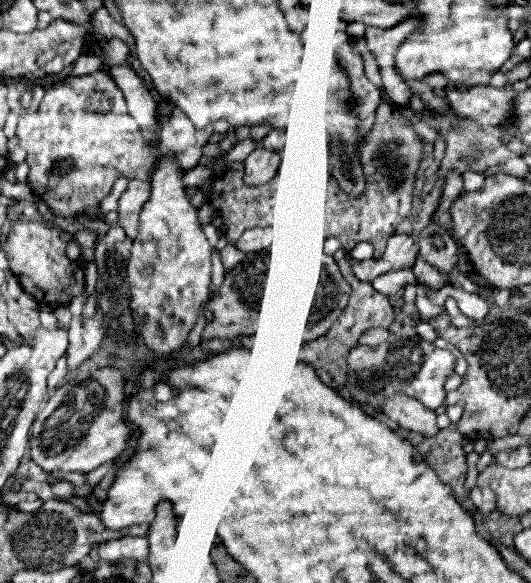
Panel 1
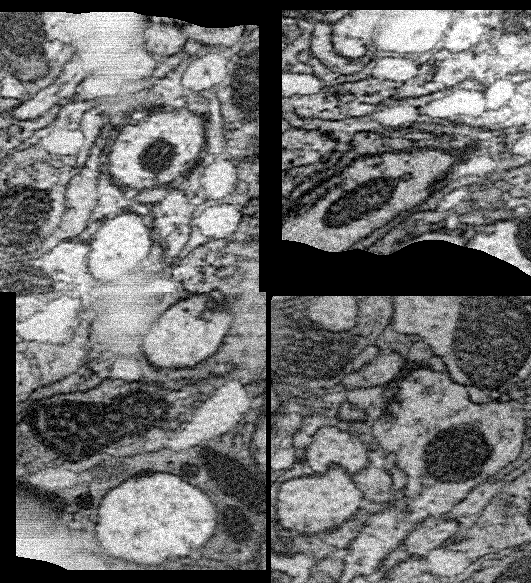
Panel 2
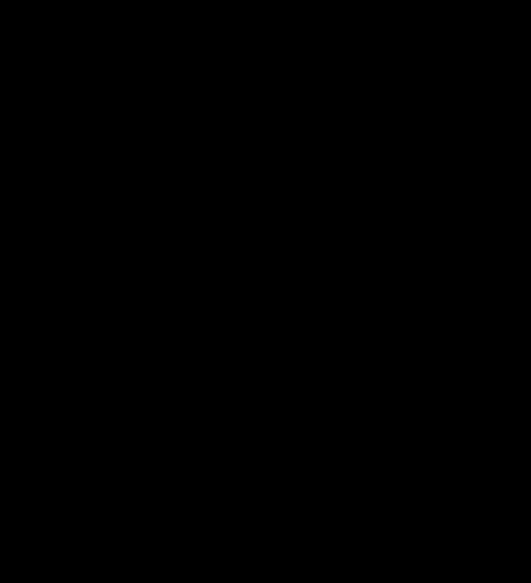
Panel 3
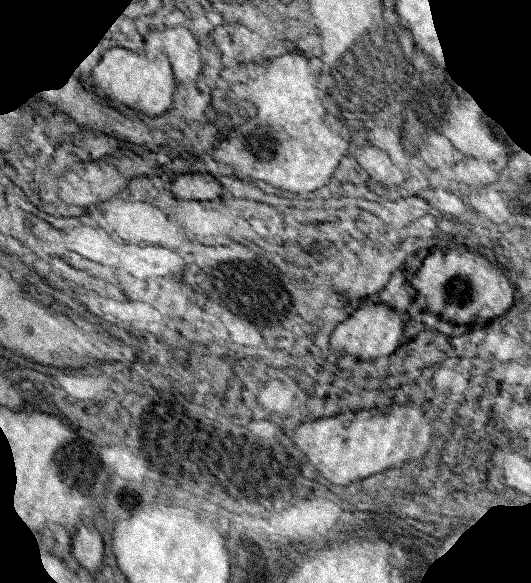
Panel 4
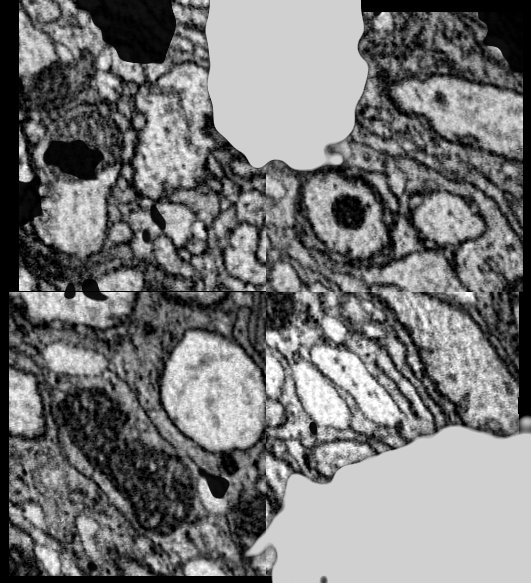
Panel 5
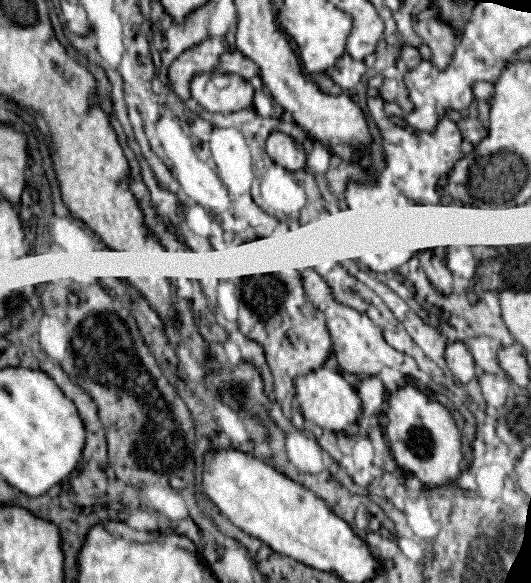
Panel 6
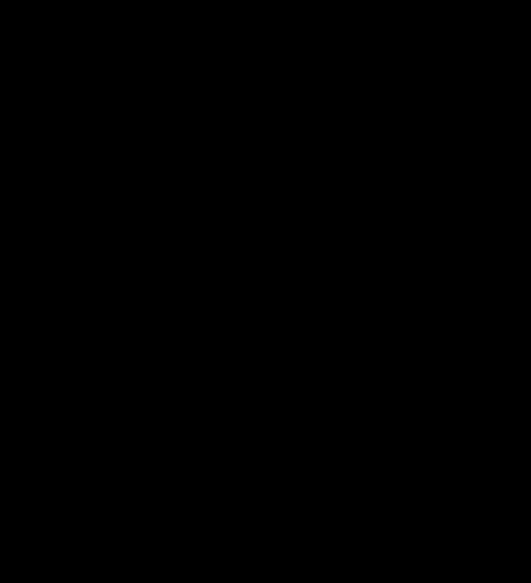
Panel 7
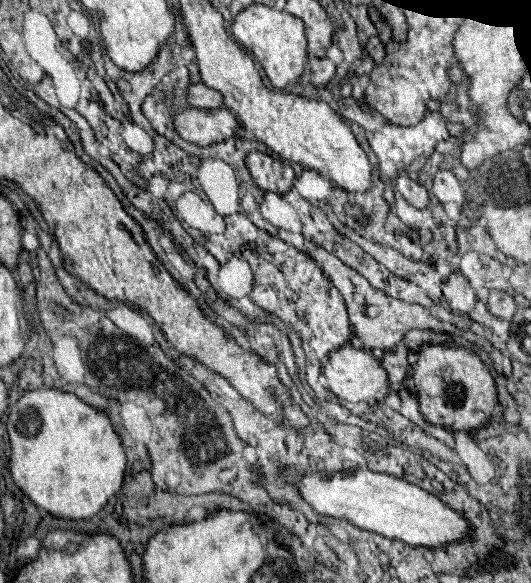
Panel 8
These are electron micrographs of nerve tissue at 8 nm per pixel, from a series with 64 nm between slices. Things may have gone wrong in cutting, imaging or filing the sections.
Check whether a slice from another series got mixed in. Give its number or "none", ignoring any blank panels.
1

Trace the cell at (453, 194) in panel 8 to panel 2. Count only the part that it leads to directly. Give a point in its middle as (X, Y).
(11, 87)

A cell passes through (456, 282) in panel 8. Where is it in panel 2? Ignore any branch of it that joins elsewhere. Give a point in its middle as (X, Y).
(93, 87)

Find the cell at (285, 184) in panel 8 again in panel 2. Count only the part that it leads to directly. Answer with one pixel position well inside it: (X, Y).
(431, 533)

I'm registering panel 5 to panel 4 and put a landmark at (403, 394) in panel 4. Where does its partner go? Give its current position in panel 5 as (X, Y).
(451, 148)

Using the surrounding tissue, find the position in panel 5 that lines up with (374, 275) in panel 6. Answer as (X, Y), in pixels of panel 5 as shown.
(189, 56)

